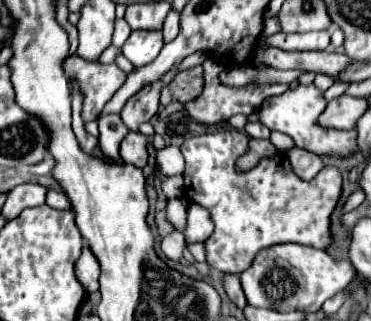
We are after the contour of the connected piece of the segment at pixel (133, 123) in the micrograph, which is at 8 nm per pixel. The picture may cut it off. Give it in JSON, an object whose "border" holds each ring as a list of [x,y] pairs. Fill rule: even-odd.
{"border":[[[155,81],[151,85],[145,85],[137,95],[133,95],[123,111],[119,113],[123,117],[123,123],[129,131],[139,131],[139,125],[145,121],[151,121],[159,109],[159,91],[161,81]]]}

